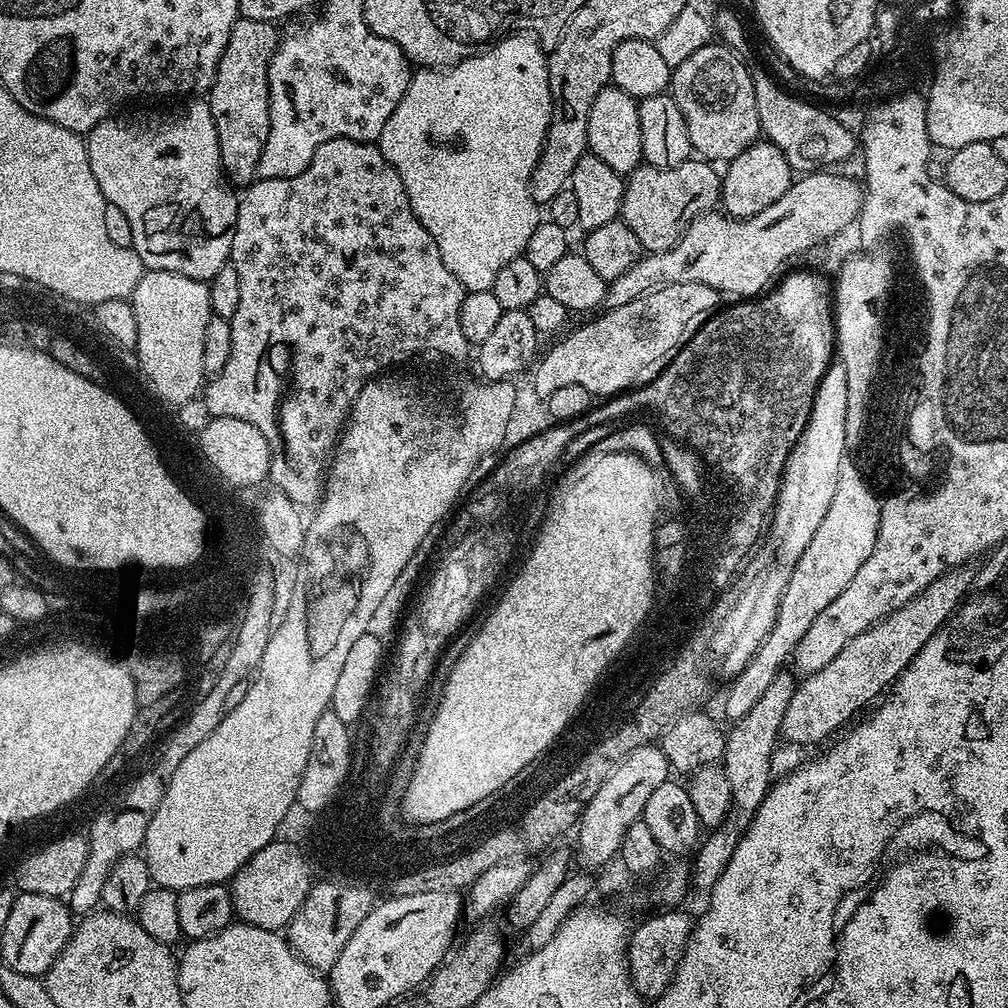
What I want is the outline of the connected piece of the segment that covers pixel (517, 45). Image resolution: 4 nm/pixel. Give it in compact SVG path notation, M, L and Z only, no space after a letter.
M509 34L499 42L493 43L487 50L453 64L447 70L416 70L412 73L412 81L402 94L402 102L394 106L394 114L386 118L386 126L382 126L382 134L378 141L380 152L398 170L398 178L402 178L402 186L406 186L406 194L410 198L412 213L430 230L430 238L438 242L438 254L442 254L442 262L446 262L446 270L458 278L465 293L491 292L494 278L498 278L498 270L506 266L506 262L514 262L514 258L525 255L527 243L531 235L542 221L541 205L534 202L530 194L530 178L534 174L534 166L544 149L544 139L548 133L548 123L552 117L552 95L548 81L548 57L545 49L528 34Z

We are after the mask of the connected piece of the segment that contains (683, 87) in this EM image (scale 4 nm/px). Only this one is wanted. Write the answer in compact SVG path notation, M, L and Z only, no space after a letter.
M720 42L702 46L695 54L690 54L686 62L682 62L672 70L670 95L678 102L678 110L682 110L682 118L686 118L686 130L690 134L692 151L697 157L709 162L727 162L738 158L742 150L761 139L760 123L758 122L758 102L754 102L754 82L752 72L733 49Z

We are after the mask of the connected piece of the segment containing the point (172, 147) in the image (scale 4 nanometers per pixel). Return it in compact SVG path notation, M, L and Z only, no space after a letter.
M196 98L185 104L188 105L181 112L174 113L173 116L152 116L149 120L123 120L120 114L113 114L102 122L98 122L98 126L94 126L86 133L86 143L90 170L94 170L94 182L98 182L98 190L102 190L104 199L109 204L118 206L118 210L122 210L122 214L126 214L126 222L130 222L130 234L132 235L131 247L138 254L138 258L142 258L145 269L154 272L166 270L174 274L182 274L186 278L209 282L222 270L224 265L229 263L232 255L236 215L238 214L238 196L233 185L229 184L228 179L224 177L224 171L220 165L218 134L214 130L214 118L210 114L207 99Z

